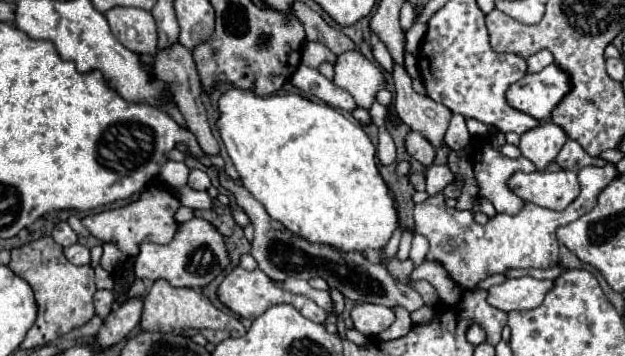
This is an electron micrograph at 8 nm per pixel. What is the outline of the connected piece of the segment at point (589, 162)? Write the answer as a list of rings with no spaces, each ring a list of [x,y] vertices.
[[[568,140],[568,142],[562,146],[560,154],[556,156],[556,162],[558,162],[560,166],[564,166],[566,170],[572,170],[572,172],[582,170],[584,166],[602,167],[608,163],[604,159],[588,156],[588,154],[584,152],[584,148],[582,148],[576,140]]]

